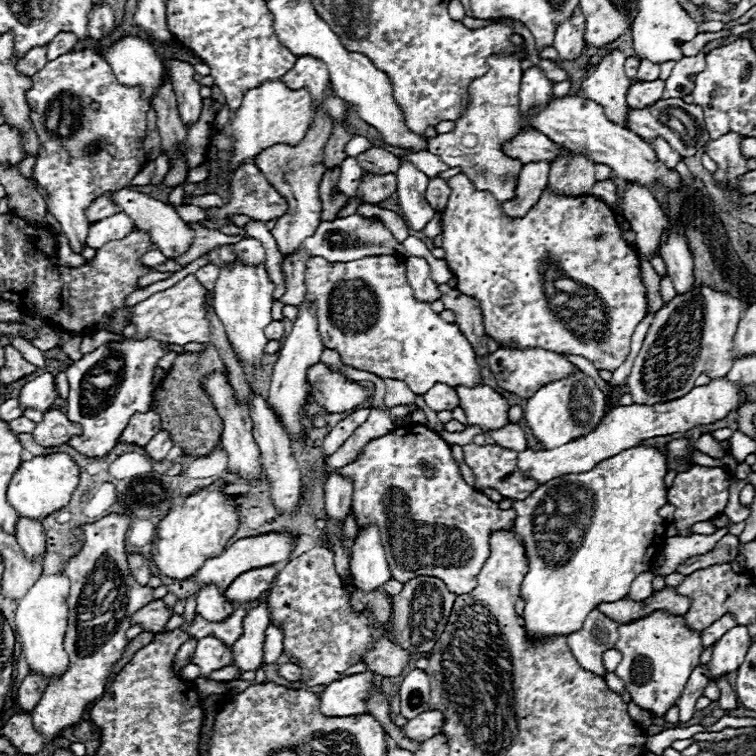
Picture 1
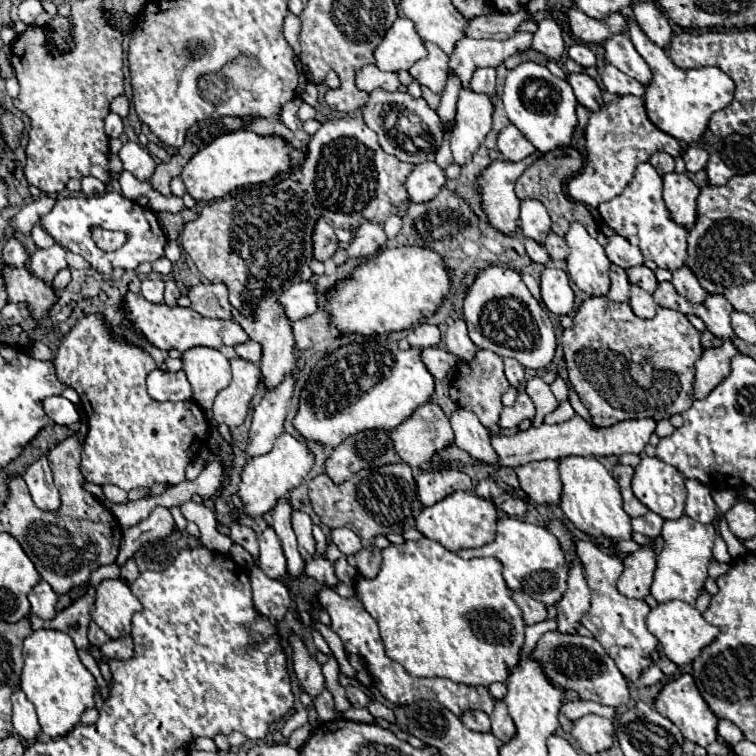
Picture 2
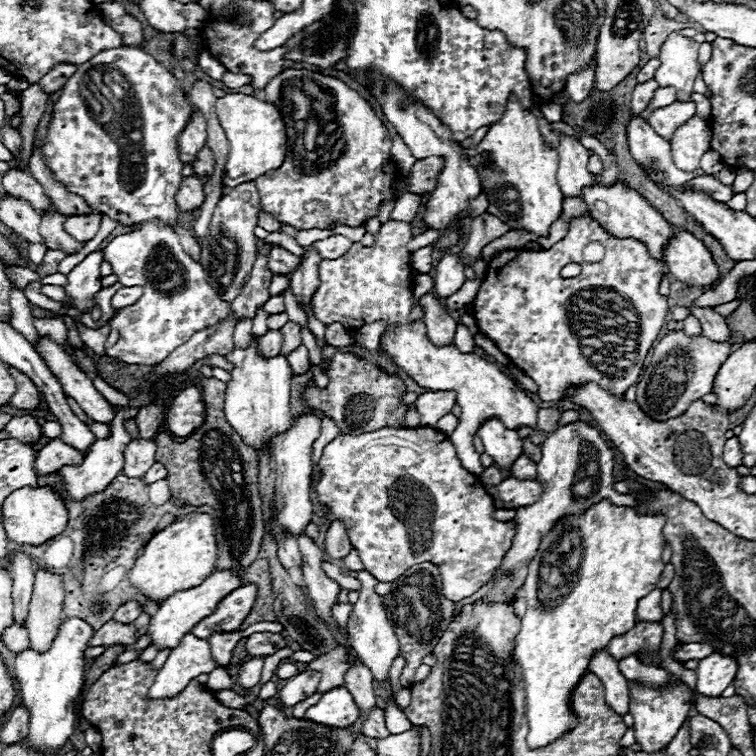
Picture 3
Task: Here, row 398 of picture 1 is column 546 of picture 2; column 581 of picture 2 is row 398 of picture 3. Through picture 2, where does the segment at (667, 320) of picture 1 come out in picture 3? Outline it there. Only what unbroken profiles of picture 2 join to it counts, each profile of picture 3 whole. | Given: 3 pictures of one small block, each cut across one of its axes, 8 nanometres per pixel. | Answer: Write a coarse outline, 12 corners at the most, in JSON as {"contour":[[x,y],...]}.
{"contour":[[664,334],[636,384],[652,420],[712,392],[730,342]]}

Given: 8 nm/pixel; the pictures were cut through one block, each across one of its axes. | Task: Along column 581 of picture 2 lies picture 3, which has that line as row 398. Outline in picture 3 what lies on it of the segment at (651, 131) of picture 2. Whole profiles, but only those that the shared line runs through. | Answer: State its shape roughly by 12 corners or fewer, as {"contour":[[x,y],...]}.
{"contour":[[196,386],[174,392],[166,426],[190,436],[204,422],[204,400]]}

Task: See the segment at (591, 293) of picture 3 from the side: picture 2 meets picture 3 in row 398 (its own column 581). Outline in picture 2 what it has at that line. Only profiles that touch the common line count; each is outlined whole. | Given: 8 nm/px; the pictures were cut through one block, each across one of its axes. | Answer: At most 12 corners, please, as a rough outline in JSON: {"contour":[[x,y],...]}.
{"contour":[[576,552],[592,590],[582,626],[630,682],[658,644],[650,608],[618,592],[622,560]]}

